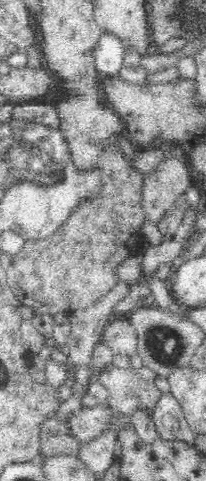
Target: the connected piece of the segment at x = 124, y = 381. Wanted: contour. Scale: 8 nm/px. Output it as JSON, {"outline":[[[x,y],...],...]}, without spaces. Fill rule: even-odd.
{"outline":[[[113,364],[102,368],[93,380],[106,389],[108,407],[122,418],[130,418],[139,410],[153,414],[163,395],[160,388],[154,387],[154,383],[144,383],[132,369],[118,369]]]}

